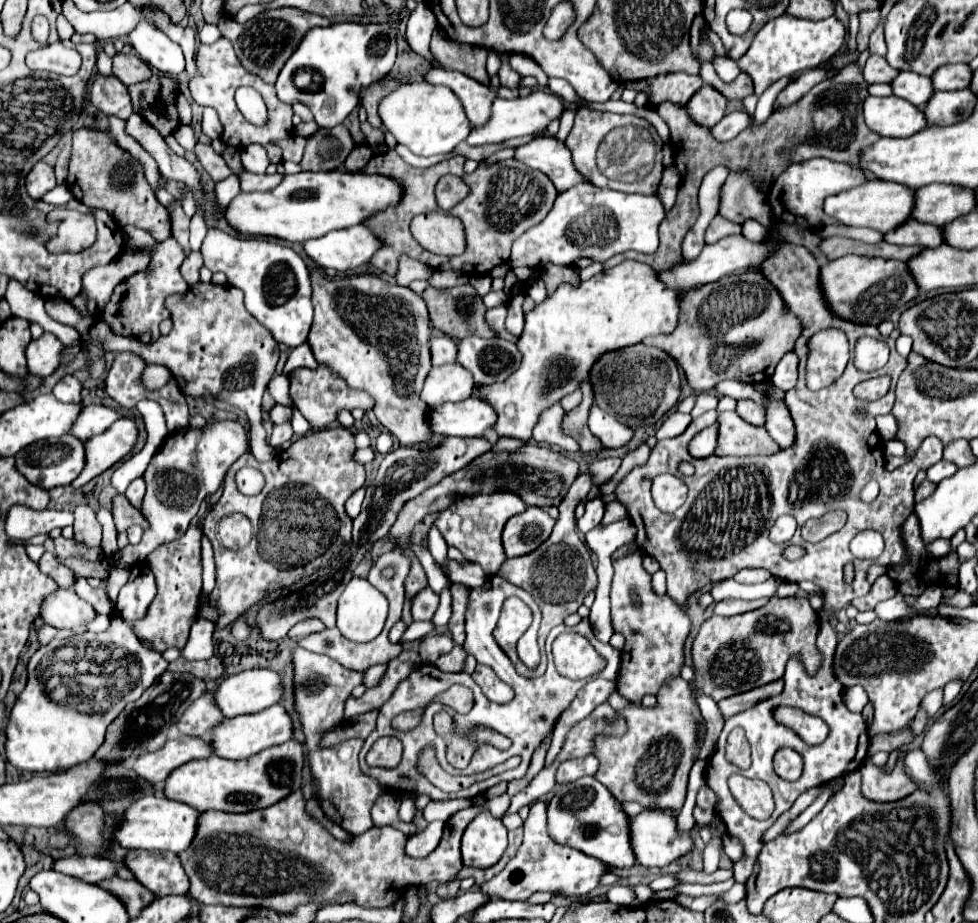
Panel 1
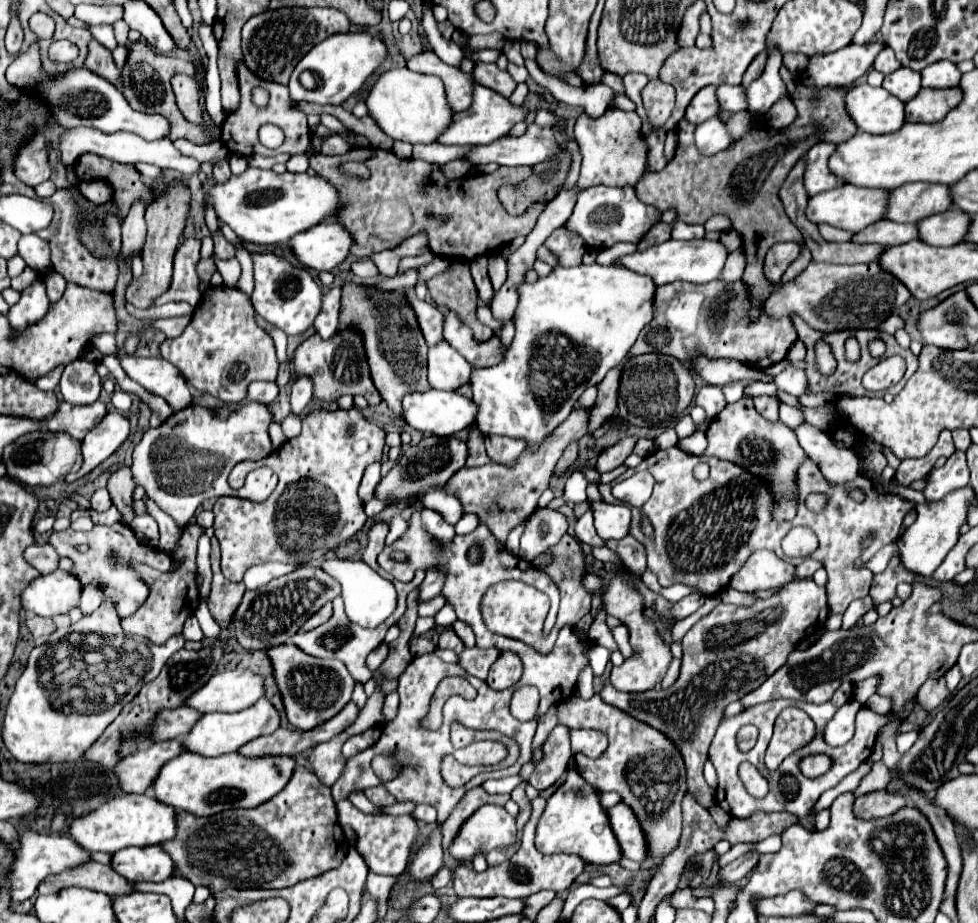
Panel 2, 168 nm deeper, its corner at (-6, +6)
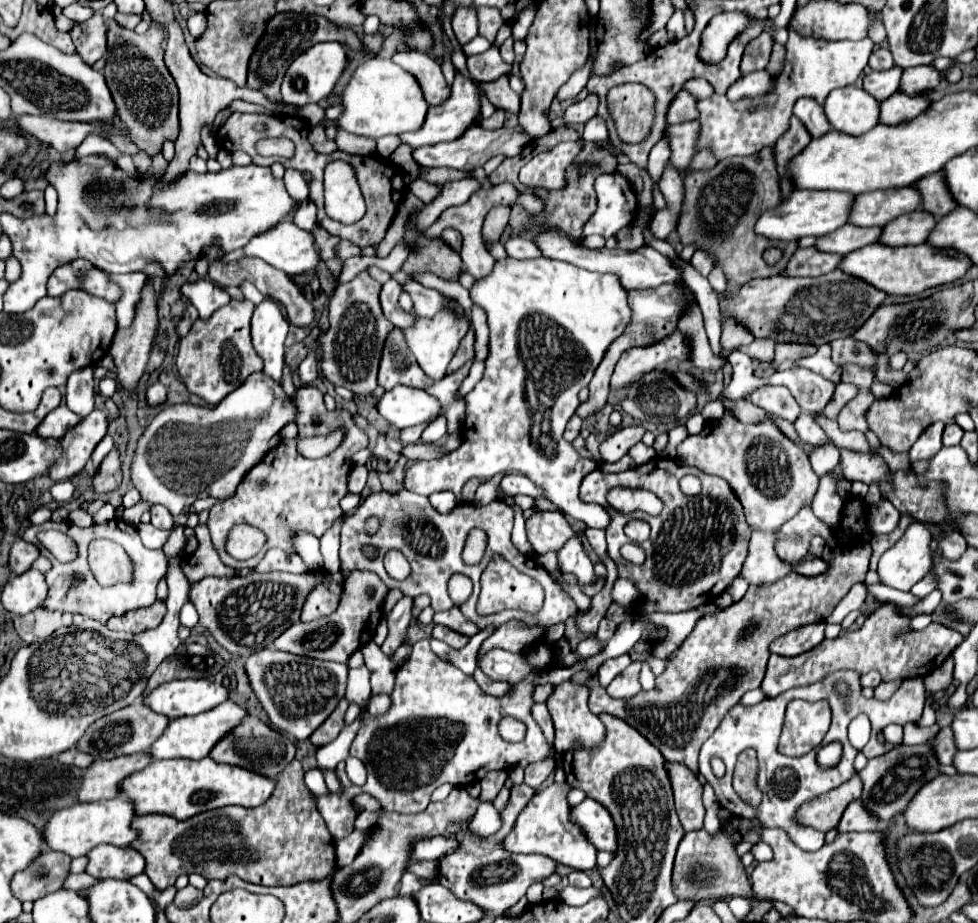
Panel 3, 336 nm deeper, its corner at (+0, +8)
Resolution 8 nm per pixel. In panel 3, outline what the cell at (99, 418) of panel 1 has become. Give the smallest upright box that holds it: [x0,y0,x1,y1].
[36,405,80,439]

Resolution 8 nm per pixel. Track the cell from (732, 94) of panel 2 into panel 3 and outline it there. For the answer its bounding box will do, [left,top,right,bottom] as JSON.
[682,79,714,99]

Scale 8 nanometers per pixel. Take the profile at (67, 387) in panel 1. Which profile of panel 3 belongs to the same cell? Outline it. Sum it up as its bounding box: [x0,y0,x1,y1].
[66,367,94,419]

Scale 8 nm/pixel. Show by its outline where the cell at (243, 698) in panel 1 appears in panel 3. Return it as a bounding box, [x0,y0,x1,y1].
[144,679,228,719]

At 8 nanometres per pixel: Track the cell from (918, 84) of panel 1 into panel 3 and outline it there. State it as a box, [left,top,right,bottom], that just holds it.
[862,67,902,101]

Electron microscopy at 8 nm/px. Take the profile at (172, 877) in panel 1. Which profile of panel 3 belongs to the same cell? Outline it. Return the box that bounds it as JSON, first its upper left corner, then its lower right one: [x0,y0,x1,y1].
[86,845,144,879]

